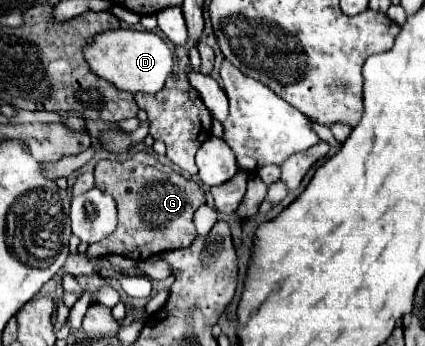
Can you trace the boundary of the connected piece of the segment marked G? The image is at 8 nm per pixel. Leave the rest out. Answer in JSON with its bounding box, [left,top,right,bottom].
[89,152,205,262]

